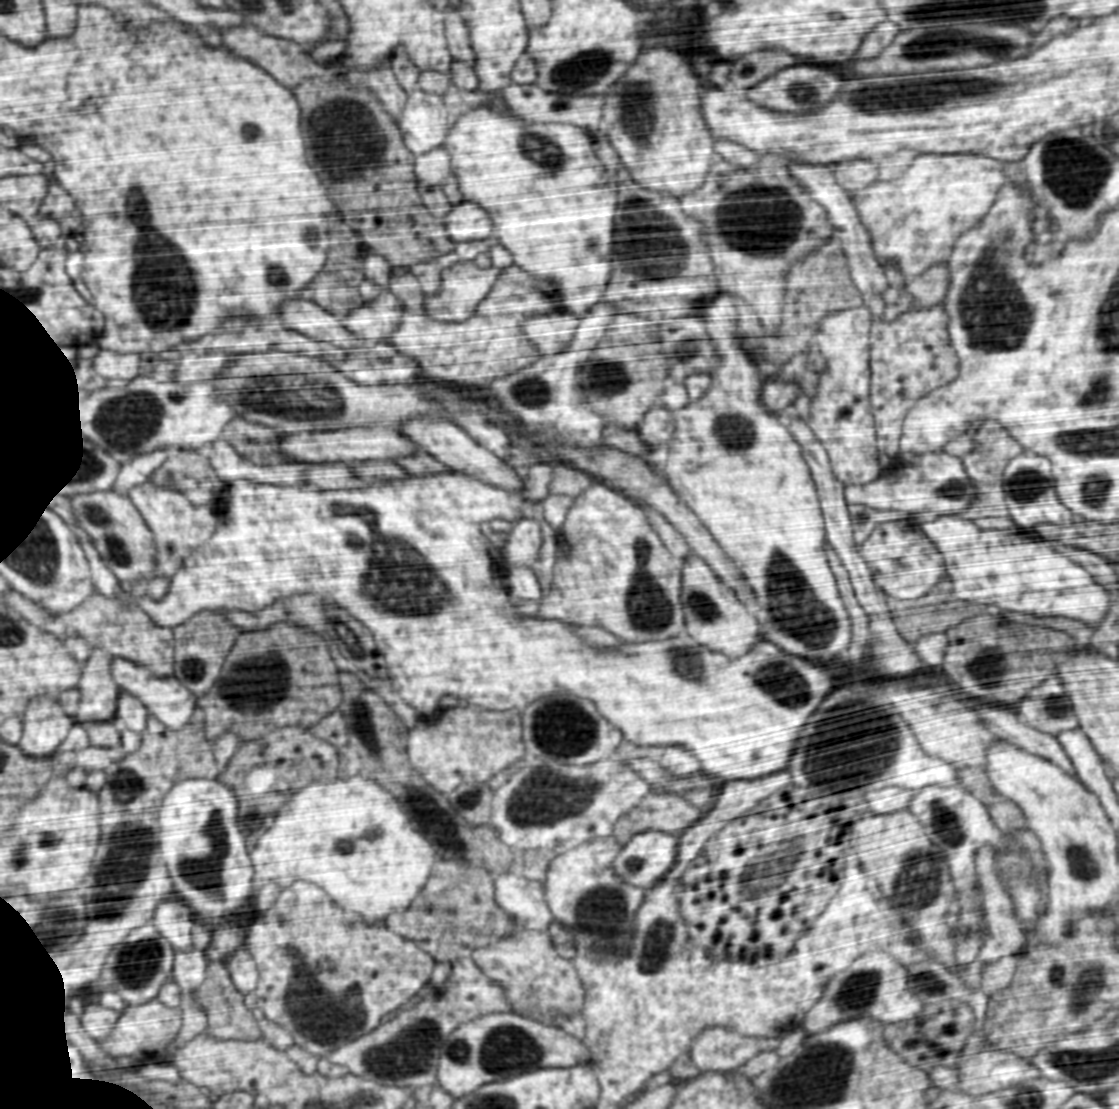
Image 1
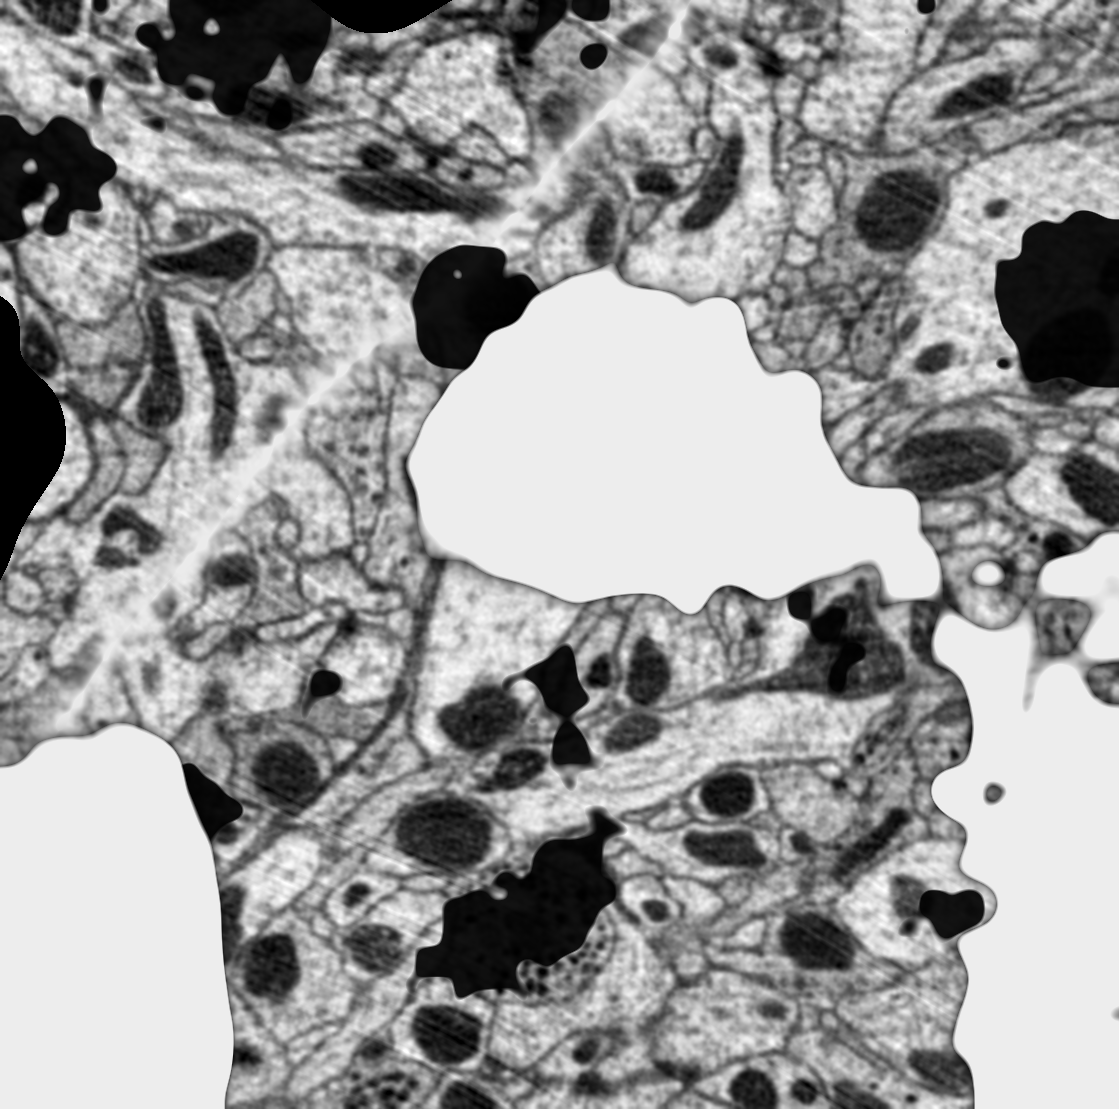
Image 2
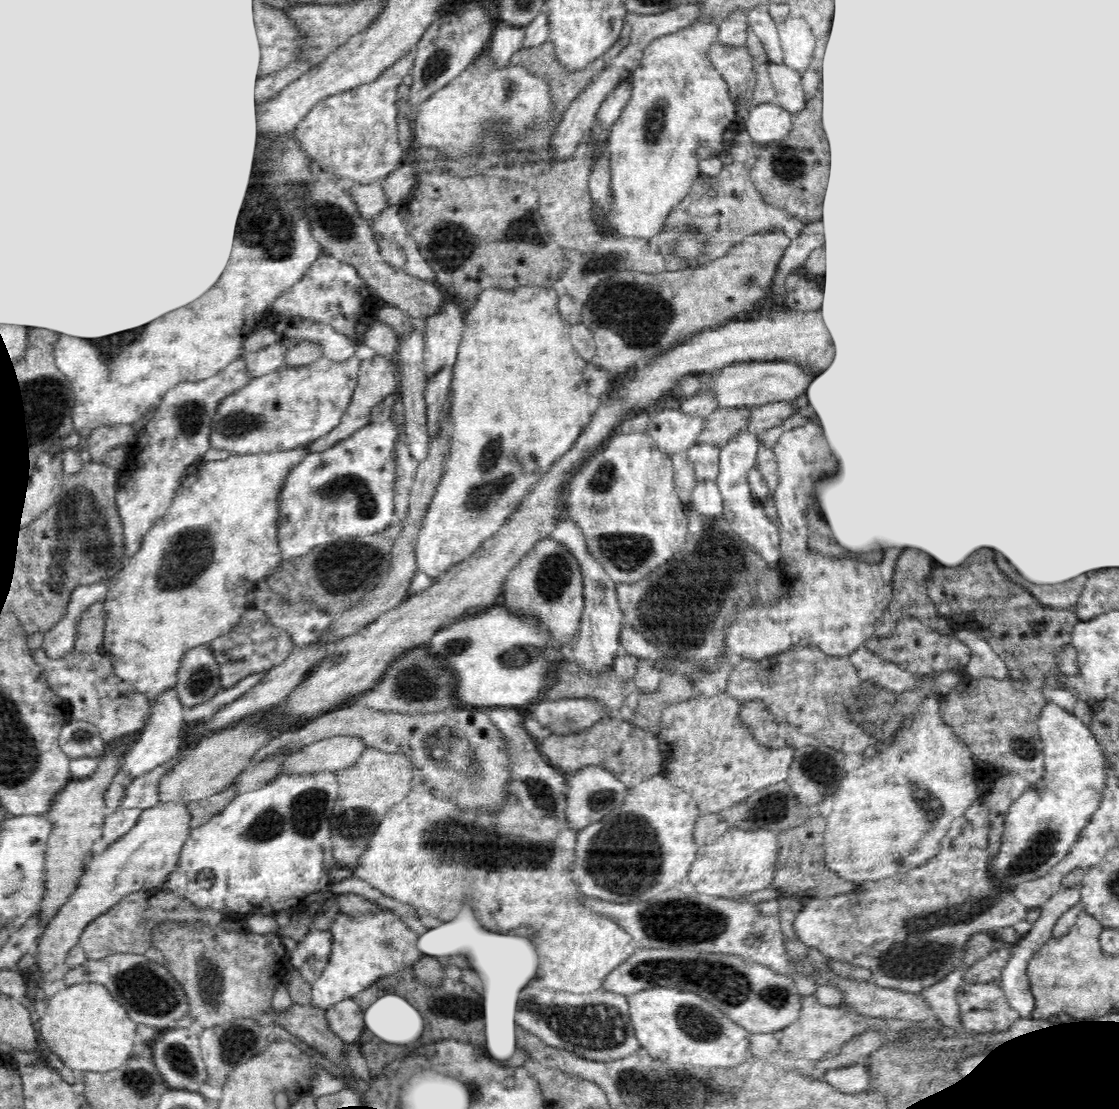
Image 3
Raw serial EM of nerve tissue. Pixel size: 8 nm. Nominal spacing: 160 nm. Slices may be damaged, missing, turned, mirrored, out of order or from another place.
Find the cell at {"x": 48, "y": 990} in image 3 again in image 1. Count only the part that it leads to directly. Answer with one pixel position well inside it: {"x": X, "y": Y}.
{"x": 1102, "y": 1053}

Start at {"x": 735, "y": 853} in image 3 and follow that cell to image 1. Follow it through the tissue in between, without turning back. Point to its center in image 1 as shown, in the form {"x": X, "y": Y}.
{"x": 524, "y": 898}

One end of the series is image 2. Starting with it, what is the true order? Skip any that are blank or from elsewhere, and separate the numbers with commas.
2, 1, 3

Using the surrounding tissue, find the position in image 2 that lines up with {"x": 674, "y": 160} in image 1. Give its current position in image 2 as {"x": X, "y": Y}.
{"x": 570, "y": 246}

